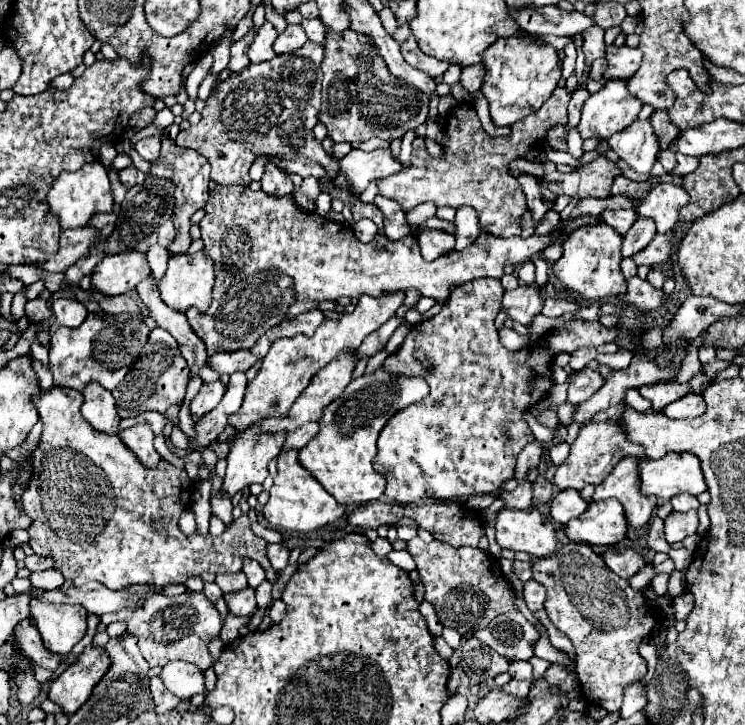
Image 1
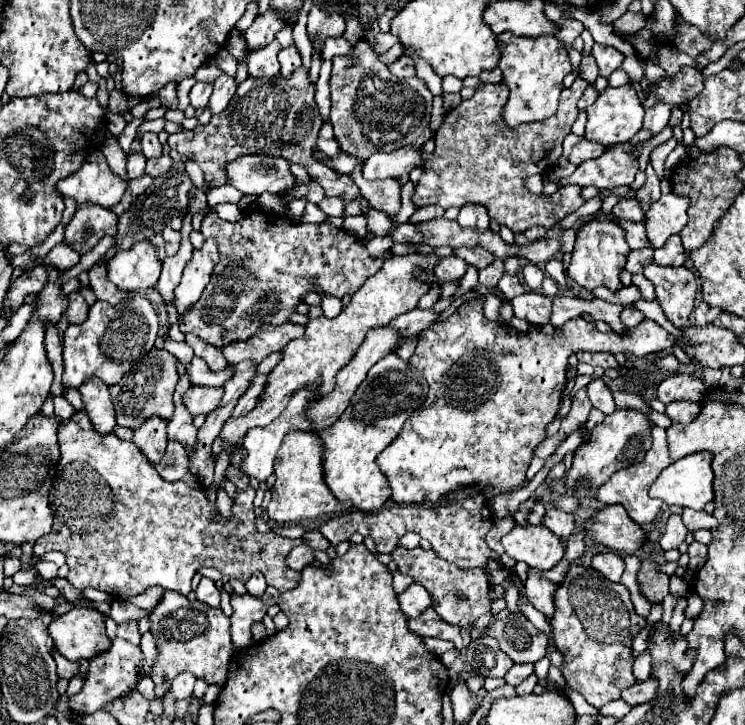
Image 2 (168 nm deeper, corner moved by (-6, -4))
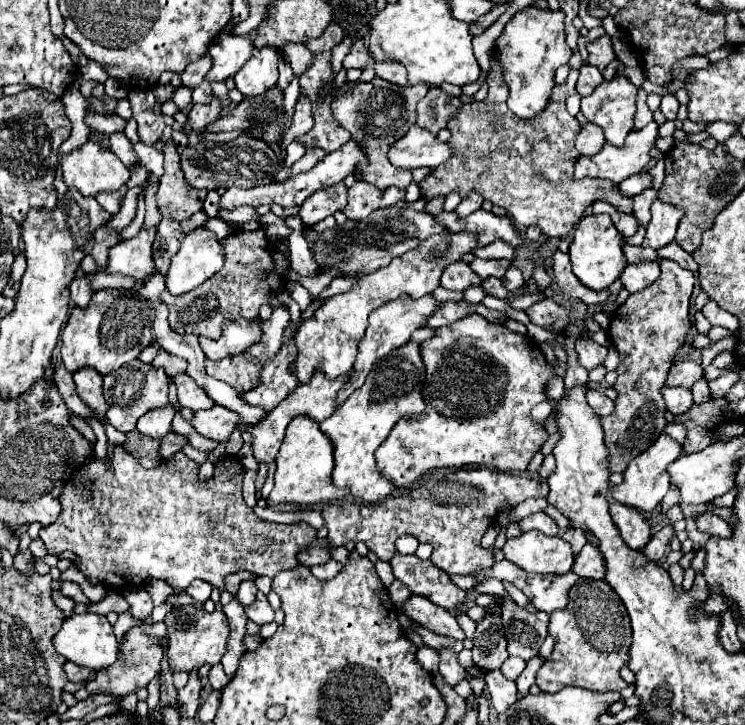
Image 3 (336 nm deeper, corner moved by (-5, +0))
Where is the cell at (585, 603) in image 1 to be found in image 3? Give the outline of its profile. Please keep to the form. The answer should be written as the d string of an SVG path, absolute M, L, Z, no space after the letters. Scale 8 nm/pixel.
M579 579L569 591L569 603L561 611L553 611L549 621L549 635L555 639L555 653L543 663L537 673L541 691L555 693L567 685L589 691L623 691L625 681L619 675L623 663L629 661L627 649L631 645L631 621L619 595L607 581Z

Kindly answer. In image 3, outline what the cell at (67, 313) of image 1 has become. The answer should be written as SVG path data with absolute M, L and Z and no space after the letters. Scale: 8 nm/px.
M85 277L73 279L71 285L69 285L69 293L71 293L71 301L73 301L77 307L81 307L81 309L87 307L87 303L89 303L89 299L91 299L91 295L93 295L93 291L91 291L91 287L89 287L89 283L87 283Z

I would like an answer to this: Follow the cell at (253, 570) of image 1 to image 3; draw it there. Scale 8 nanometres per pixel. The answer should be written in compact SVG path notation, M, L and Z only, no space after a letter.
M243 581L239 591L237 591L237 599L241 601L241 605L251 605L251 601L255 601L257 595L257 587L253 581Z

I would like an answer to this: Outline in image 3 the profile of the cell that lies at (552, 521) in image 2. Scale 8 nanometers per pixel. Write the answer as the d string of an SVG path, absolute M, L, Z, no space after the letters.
M543 511L525 517L525 519L521 521L521 529L523 529L523 531L539 529L539 531L543 531L545 535L559 535L559 525L557 525L557 521L555 521L553 517L549 517L547 513L543 513Z

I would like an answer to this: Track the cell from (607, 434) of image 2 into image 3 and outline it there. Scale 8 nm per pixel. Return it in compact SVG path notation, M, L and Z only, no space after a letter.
M661 259L659 265L661 277L647 289L629 295L629 299L611 315L609 337L621 355L621 363L617 367L619 377L613 385L619 397L615 399L613 413L601 417L611 473L623 473L629 461L651 447L655 437L663 433L667 421L661 389L665 387L673 355L683 345L687 329L691 327L689 297L695 283L693 271L667 259Z

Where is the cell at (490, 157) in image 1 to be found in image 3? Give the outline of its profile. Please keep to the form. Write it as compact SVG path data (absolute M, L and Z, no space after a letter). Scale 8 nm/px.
M491 59L491 73L487 75L487 85L489 85L489 95L481 103L463 104L453 119L447 123L447 129L451 131L449 147L453 151L451 159L445 161L443 165L435 167L421 183L421 199L431 201L435 197L447 197L451 191L457 191L461 197L467 197L469 193L479 193L483 199L491 201L493 205L499 205L507 211L511 221L521 227L537 225L547 237L565 237L583 217L585 209L595 201L607 201L615 205L621 211L633 213L633 201L631 197L621 197L619 187L613 182L605 179L585 177L577 182L571 177L573 165L579 157L575 149L575 137L579 133L579 123L575 117L571 117L565 109L567 95L575 93L575 83L579 75L569 73L567 81L557 85L553 89L553 95L549 99L549 105L543 113L539 113L535 119L517 119L515 113L509 111L507 107L507 85L503 81L503 73L499 65L495 65L495 59Z

